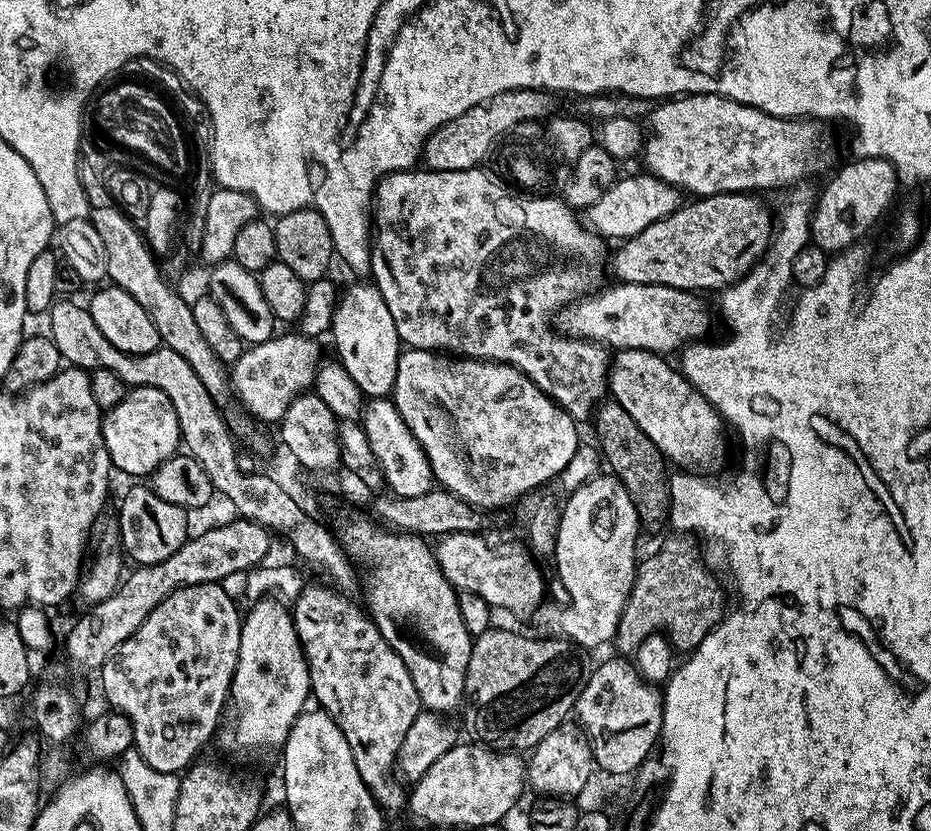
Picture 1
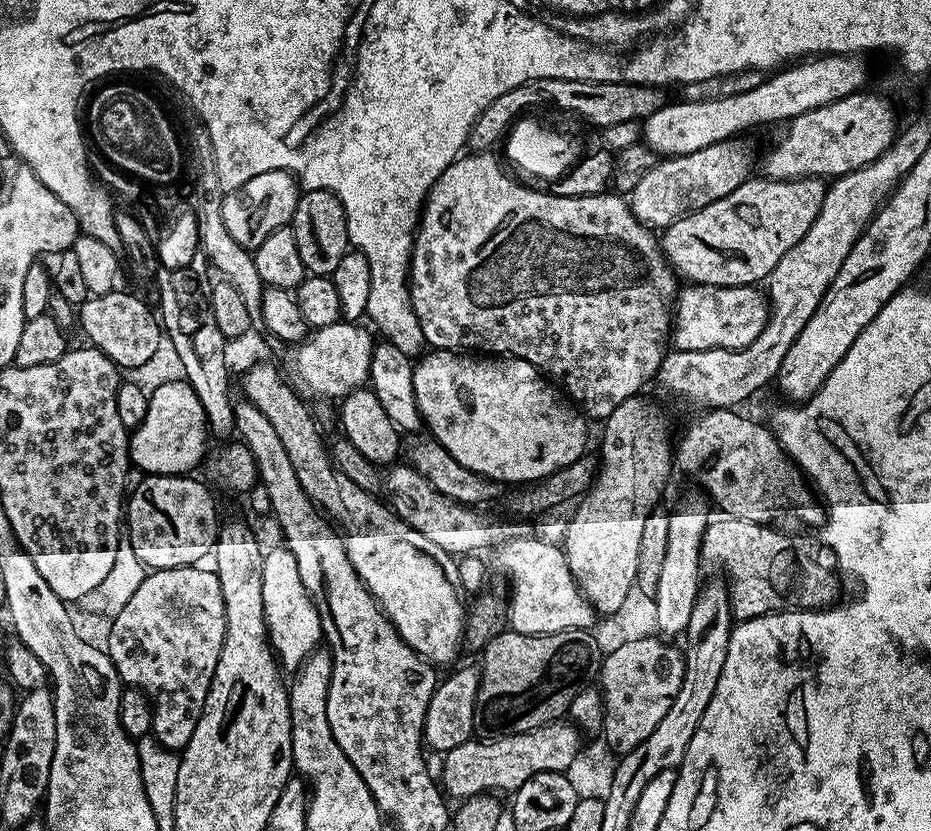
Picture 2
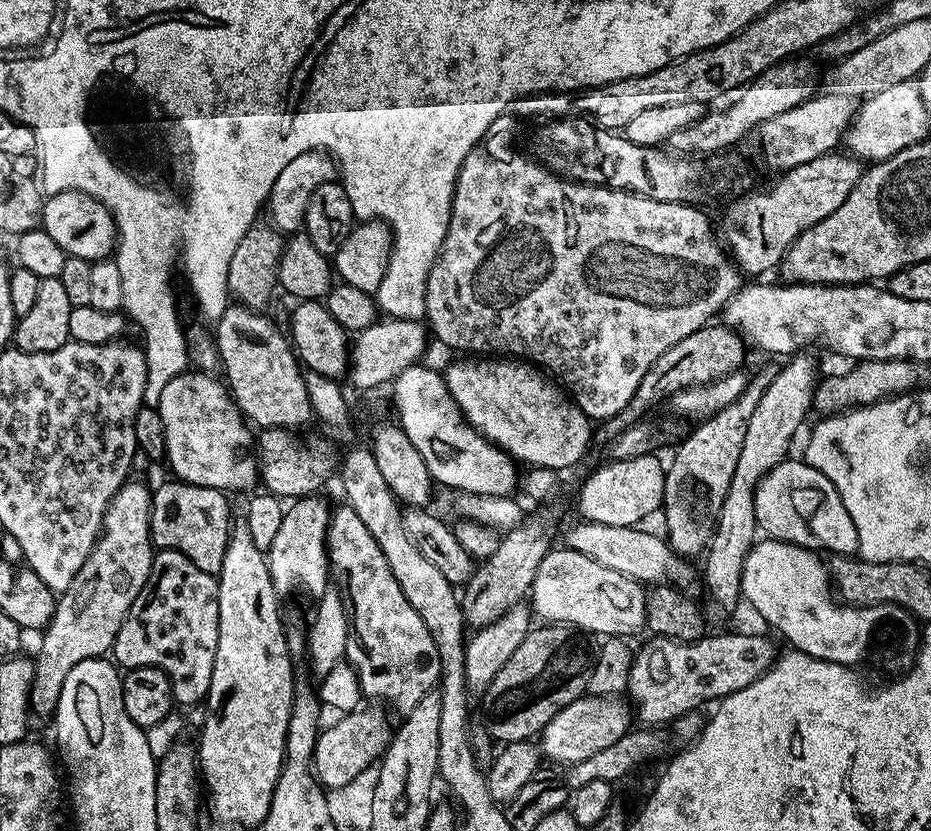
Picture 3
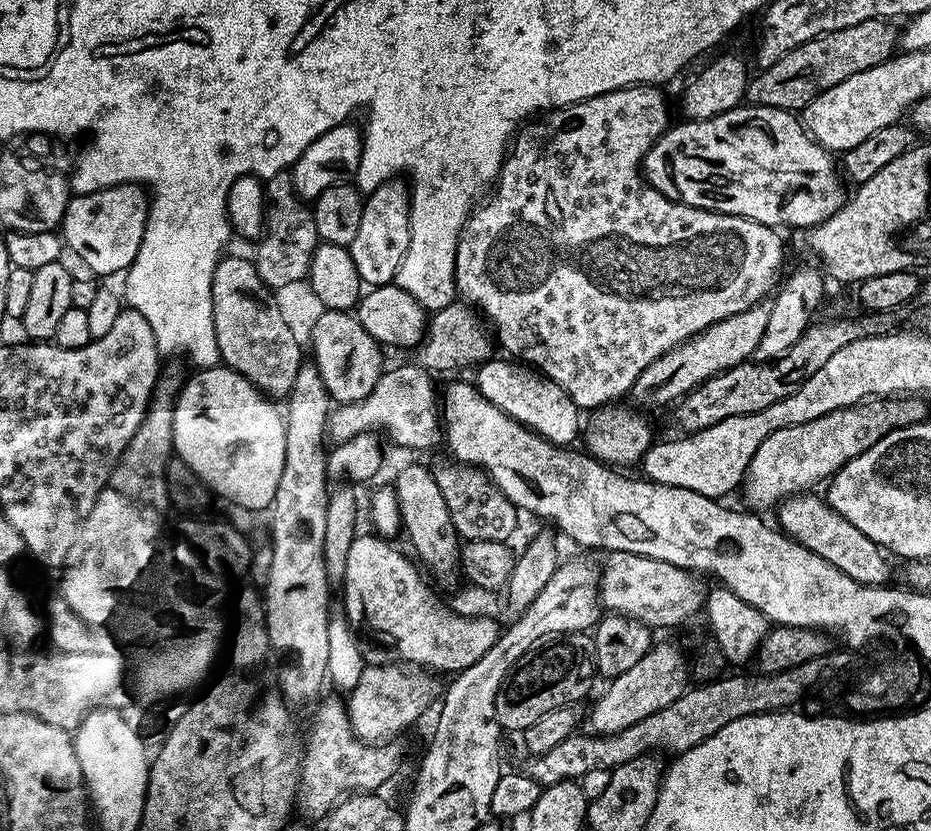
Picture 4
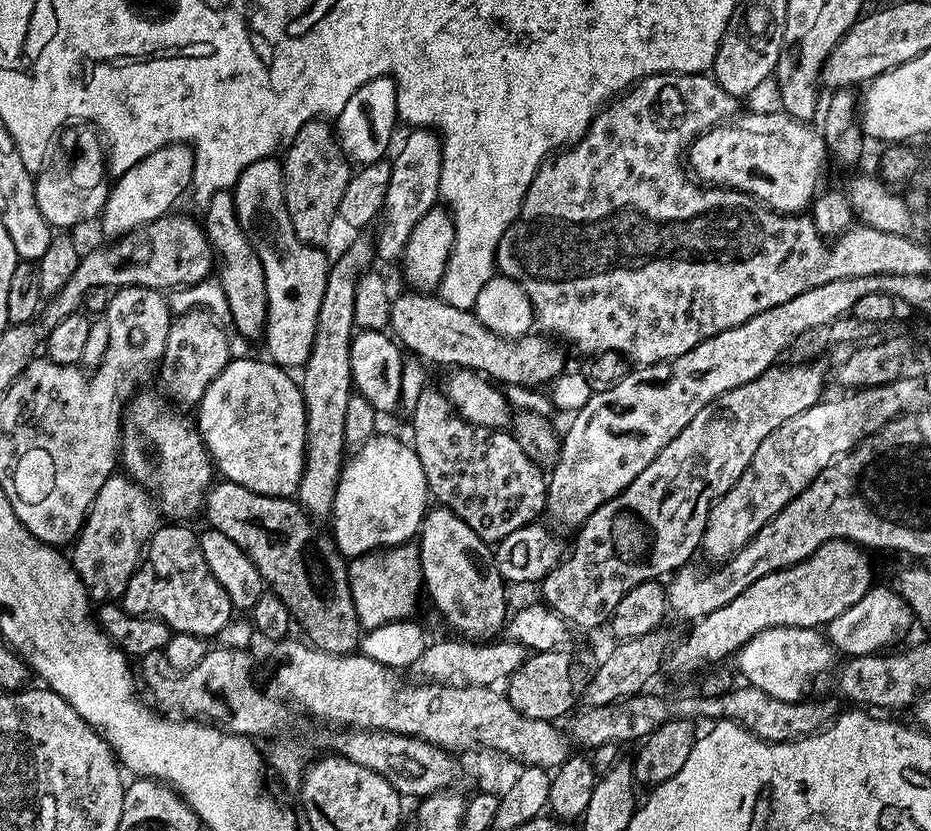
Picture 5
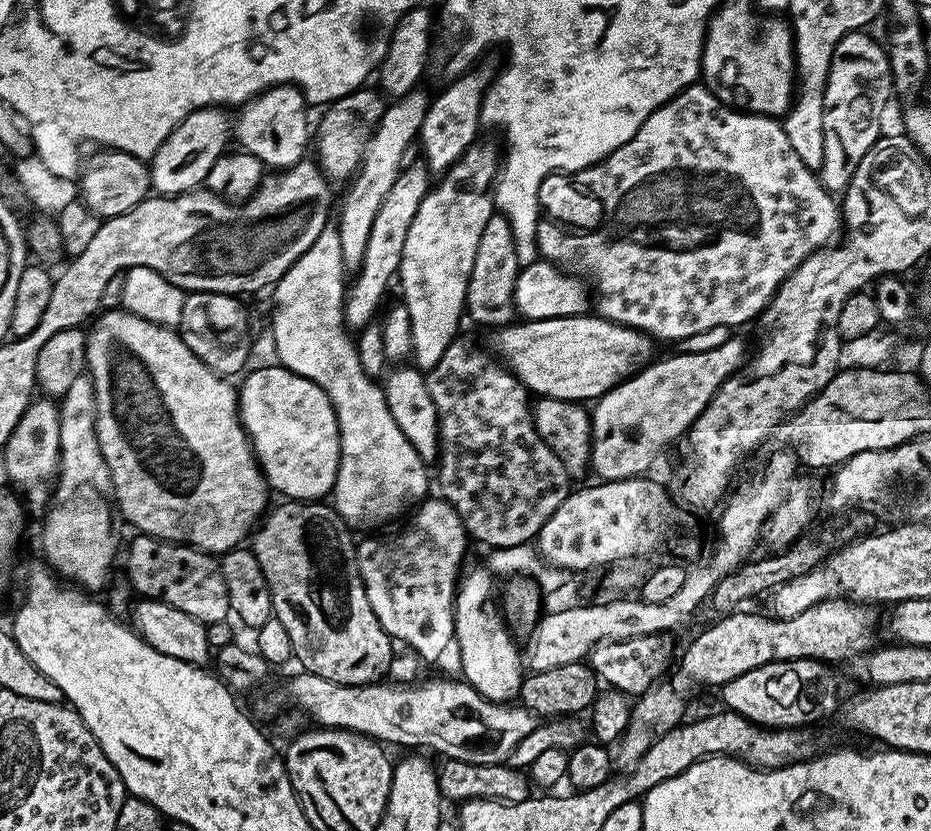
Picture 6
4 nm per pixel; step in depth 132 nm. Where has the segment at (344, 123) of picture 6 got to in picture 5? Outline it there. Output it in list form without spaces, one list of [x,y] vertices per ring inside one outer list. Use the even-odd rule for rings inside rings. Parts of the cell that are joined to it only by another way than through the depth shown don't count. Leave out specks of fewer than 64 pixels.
[[[324,118],[306,122],[287,145],[282,163],[284,201],[294,234],[298,234],[304,244],[323,245],[323,240],[332,232],[332,223],[337,223],[340,203],[354,171],[348,157],[340,150],[333,125]]]

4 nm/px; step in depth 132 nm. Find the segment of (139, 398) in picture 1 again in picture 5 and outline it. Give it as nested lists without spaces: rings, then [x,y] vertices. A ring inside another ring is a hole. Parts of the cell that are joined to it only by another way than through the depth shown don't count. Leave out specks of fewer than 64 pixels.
[[[229,359],[222,374],[205,390],[196,424],[223,479],[258,494],[292,498],[300,490],[307,448],[304,394],[285,369],[263,359]]]

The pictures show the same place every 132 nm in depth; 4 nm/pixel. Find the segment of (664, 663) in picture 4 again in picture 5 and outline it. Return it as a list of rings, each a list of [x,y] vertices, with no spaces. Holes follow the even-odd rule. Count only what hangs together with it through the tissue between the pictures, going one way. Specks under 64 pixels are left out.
[[[831,540],[802,562],[758,578],[758,582],[754,582],[754,586],[746,586],[734,602],[714,610],[714,614],[706,614],[689,627],[692,629],[688,637],[681,644],[679,641],[667,657],[667,671],[684,672],[699,664],[719,665],[726,661],[724,659],[728,655],[729,659],[739,652],[750,638],[754,638],[754,634],[762,634],[762,630],[767,628],[827,626],[831,620],[838,618],[838,614],[842,614],[842,610],[850,610],[850,606],[854,606],[854,602],[858,602],[858,598],[874,586],[872,564],[867,555],[867,551],[861,550],[851,540]]]

